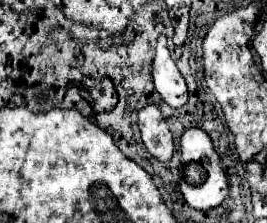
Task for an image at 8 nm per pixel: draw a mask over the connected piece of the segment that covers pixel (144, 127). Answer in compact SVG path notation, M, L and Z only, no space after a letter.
M148 105L138 113L138 127L148 153L168 163L174 155L174 137L156 105Z

